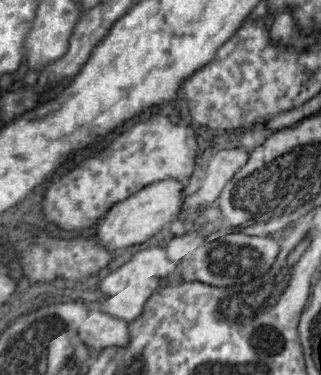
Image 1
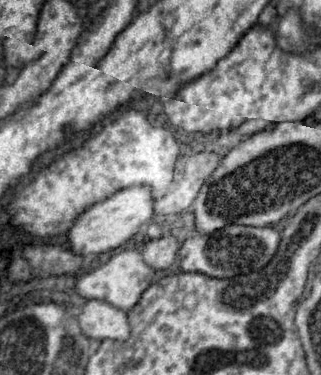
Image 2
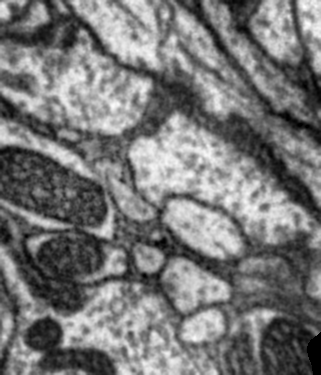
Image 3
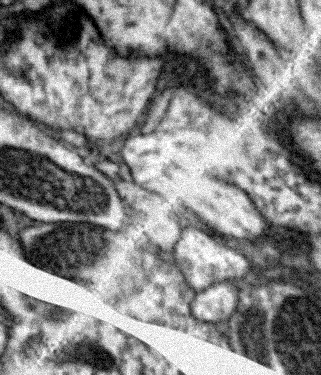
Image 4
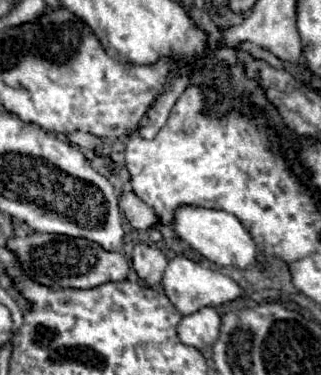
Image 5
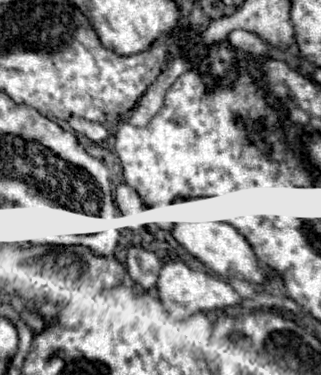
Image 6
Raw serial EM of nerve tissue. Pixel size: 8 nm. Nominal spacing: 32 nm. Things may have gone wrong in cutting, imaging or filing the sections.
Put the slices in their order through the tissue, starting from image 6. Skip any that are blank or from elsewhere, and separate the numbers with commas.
6, 5, 4, 3, 2, 1

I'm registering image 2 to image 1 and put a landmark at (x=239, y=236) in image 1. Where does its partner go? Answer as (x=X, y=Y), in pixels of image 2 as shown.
(x=238, y=225)

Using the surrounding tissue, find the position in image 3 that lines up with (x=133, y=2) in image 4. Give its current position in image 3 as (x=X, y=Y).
(x=131, y=14)

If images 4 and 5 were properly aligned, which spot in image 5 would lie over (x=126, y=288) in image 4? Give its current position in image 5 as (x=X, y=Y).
(x=116, y=309)

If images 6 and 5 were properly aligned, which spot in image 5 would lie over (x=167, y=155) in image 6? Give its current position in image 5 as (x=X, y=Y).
(x=175, y=168)

